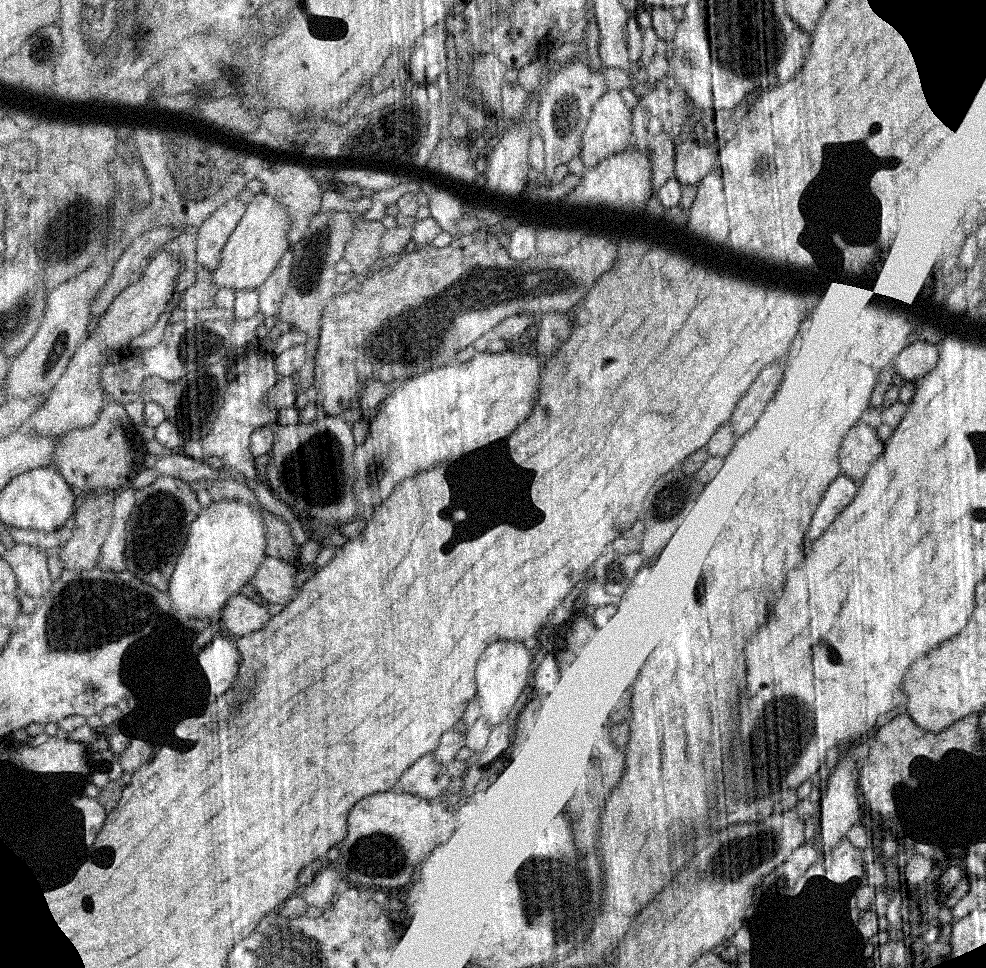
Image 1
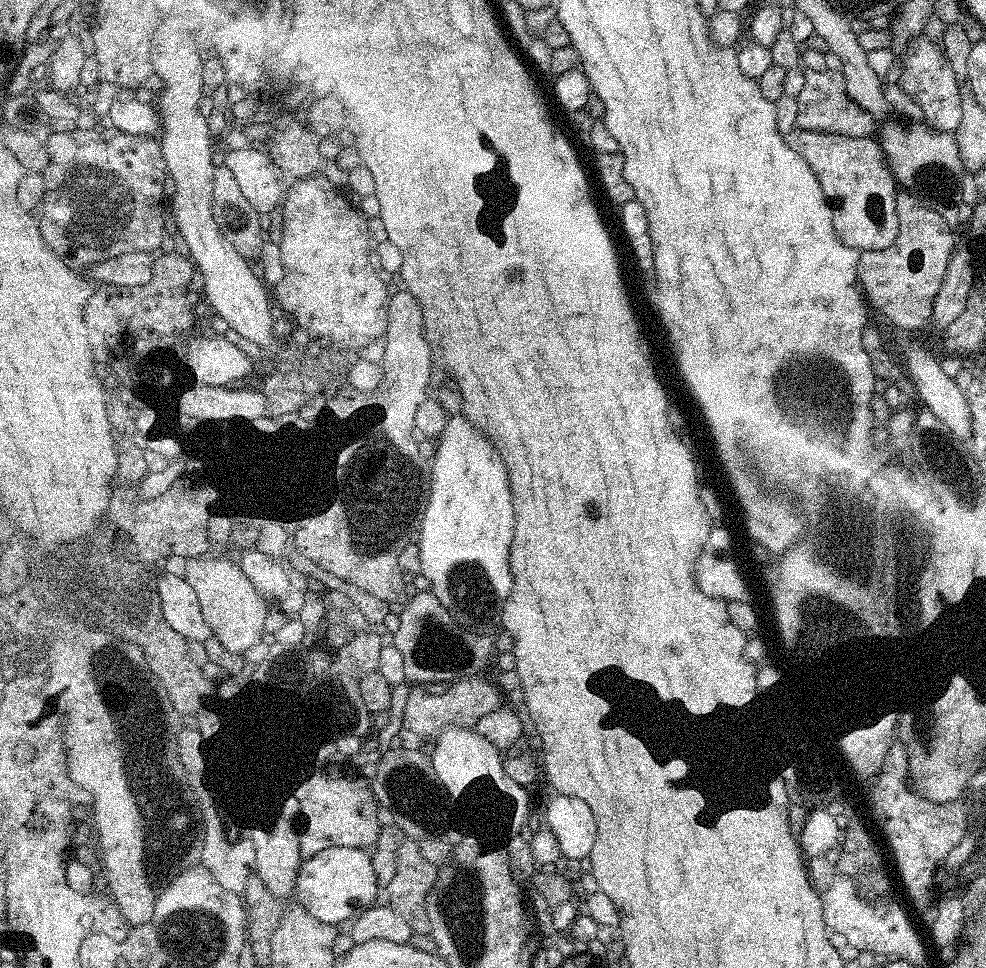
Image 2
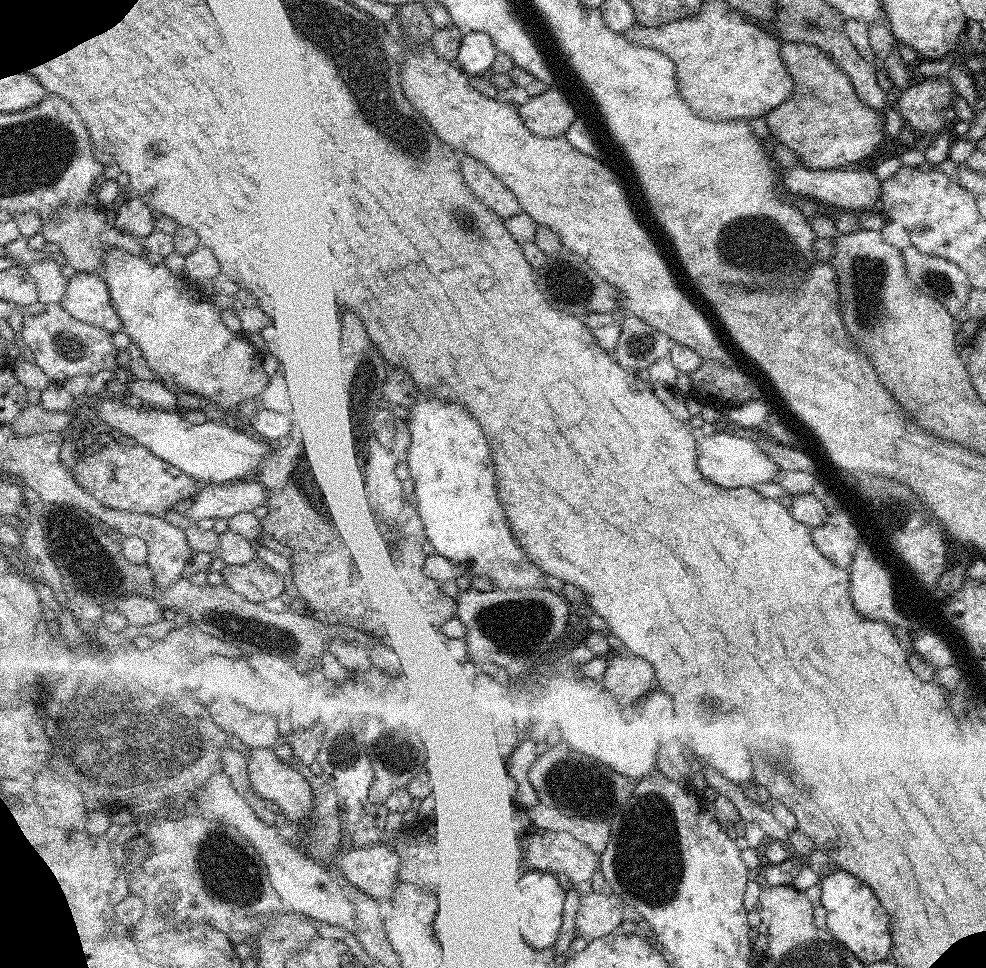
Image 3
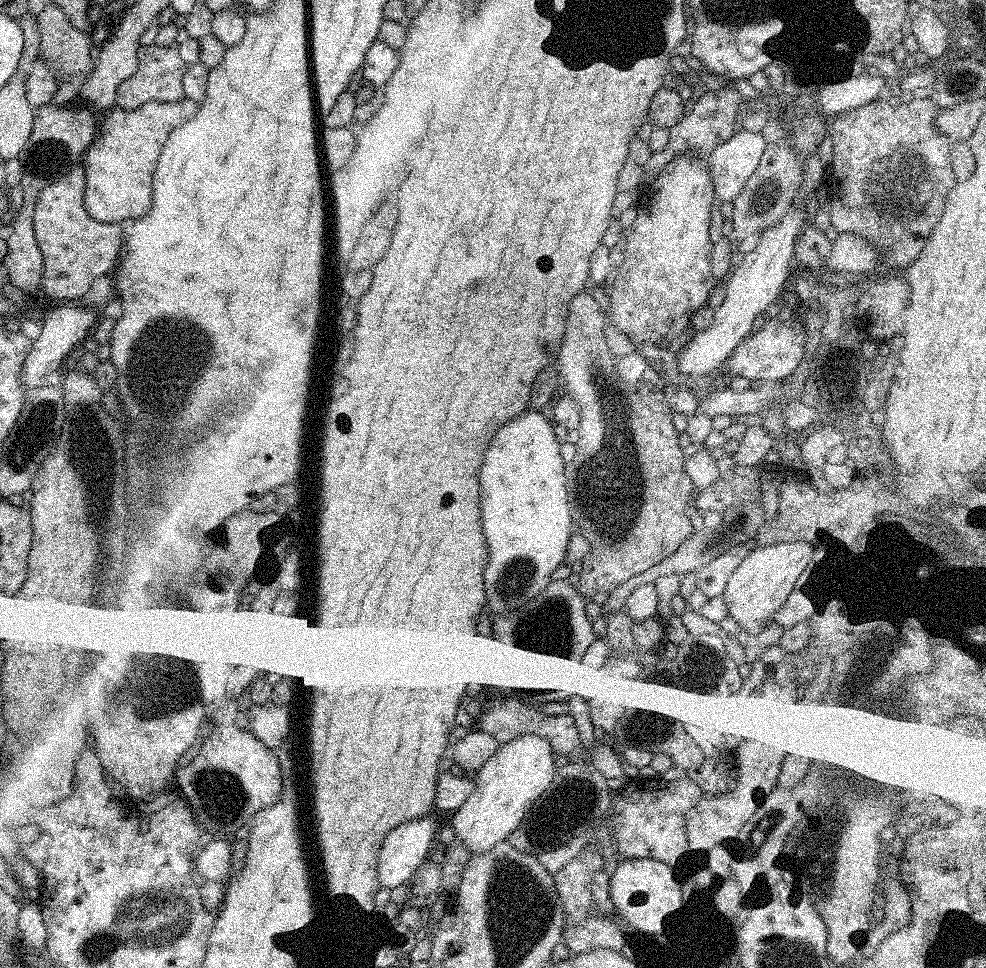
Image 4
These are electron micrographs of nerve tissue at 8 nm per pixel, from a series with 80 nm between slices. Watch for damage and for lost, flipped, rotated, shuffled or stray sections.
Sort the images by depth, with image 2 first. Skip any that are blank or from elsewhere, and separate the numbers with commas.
2, 4, 1, 3

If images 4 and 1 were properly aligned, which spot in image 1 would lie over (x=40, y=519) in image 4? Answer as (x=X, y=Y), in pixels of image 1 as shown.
(x=701, y=949)

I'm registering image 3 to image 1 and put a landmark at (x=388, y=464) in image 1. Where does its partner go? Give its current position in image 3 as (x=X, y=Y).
(x=514, y=564)

